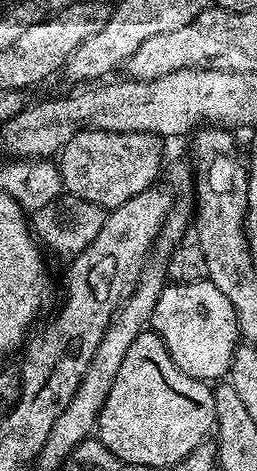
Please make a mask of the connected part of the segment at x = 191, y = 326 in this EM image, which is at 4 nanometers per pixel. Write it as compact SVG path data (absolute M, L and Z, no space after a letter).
M208 279L166 285L159 293L159 301L155 301L151 330L167 345L171 361L183 373L206 381L221 381L228 376L233 350L239 346L237 318L231 301Z

